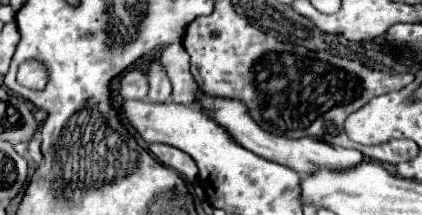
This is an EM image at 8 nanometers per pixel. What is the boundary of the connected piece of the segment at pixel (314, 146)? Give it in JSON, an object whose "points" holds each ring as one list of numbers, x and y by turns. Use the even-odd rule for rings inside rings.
{"points":[[202,94,202,96,200,96,200,108,202,108,204,112,208,112,218,124,222,124,240,146,244,146,246,150,250,150,250,152,266,158,266,160,278,162,278,164,282,164,282,166,288,166,288,168,292,168,294,172,298,172,300,176,314,174,316,168,346,170,346,168,354,168,354,166,358,166,358,162,362,162,362,154,360,154,358,150,350,150,350,148,342,148,342,146,332,146,332,144,326,144,326,142,316,140,316,138,290,140,290,138,284,138,284,136,274,136,274,134,270,134,270,132,264,132,264,130,250,118,246,106,242,106,242,102,238,102,238,100,210,98,210,96]]}

